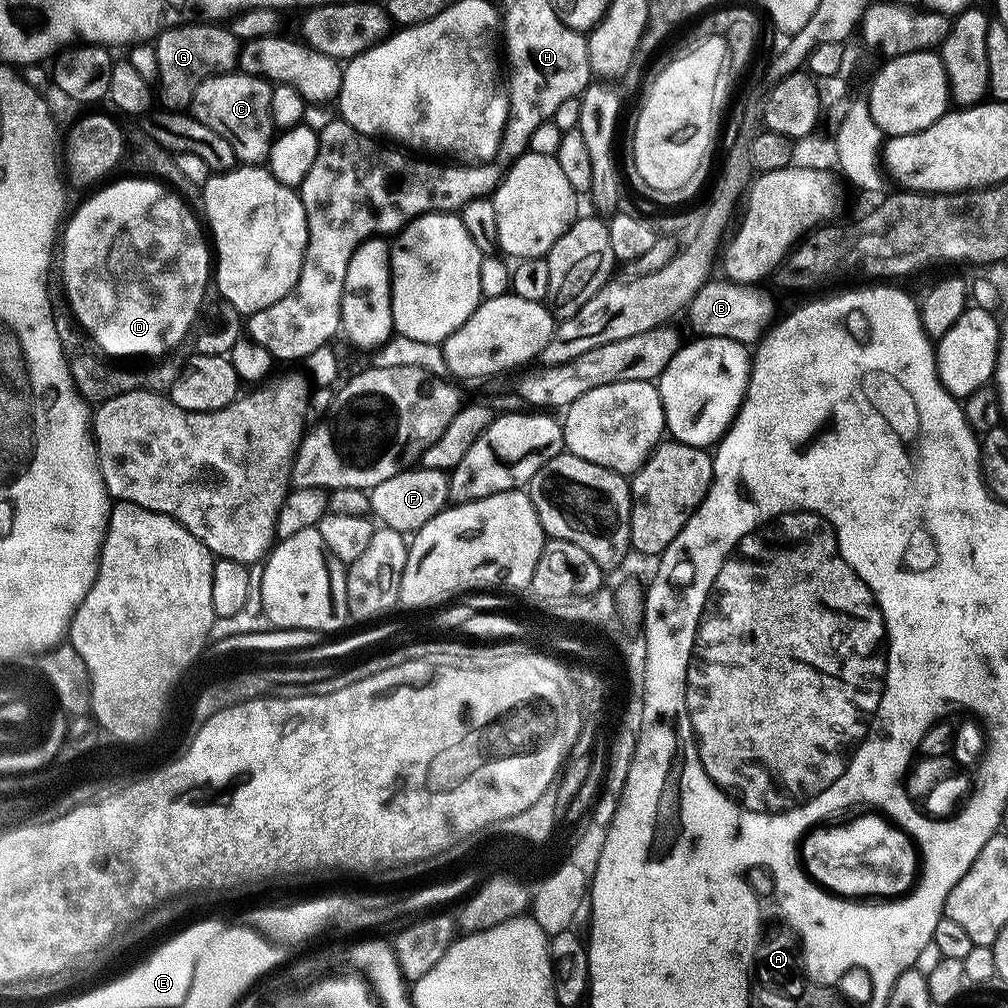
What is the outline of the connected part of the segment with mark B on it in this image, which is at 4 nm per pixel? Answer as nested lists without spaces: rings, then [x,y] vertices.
[[[727,278],[719,279],[709,279],[702,290],[694,294],[686,309],[689,326],[697,337],[734,338],[739,344],[755,345],[773,323],[771,298],[751,284],[733,284]]]

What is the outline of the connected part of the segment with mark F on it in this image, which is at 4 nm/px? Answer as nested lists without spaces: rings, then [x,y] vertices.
[[[413,466],[394,474],[394,478],[386,478],[386,482],[378,482],[378,486],[371,488],[370,512],[383,527],[414,534],[422,526],[426,526],[430,518],[449,507],[451,495],[452,482],[448,472]]]

